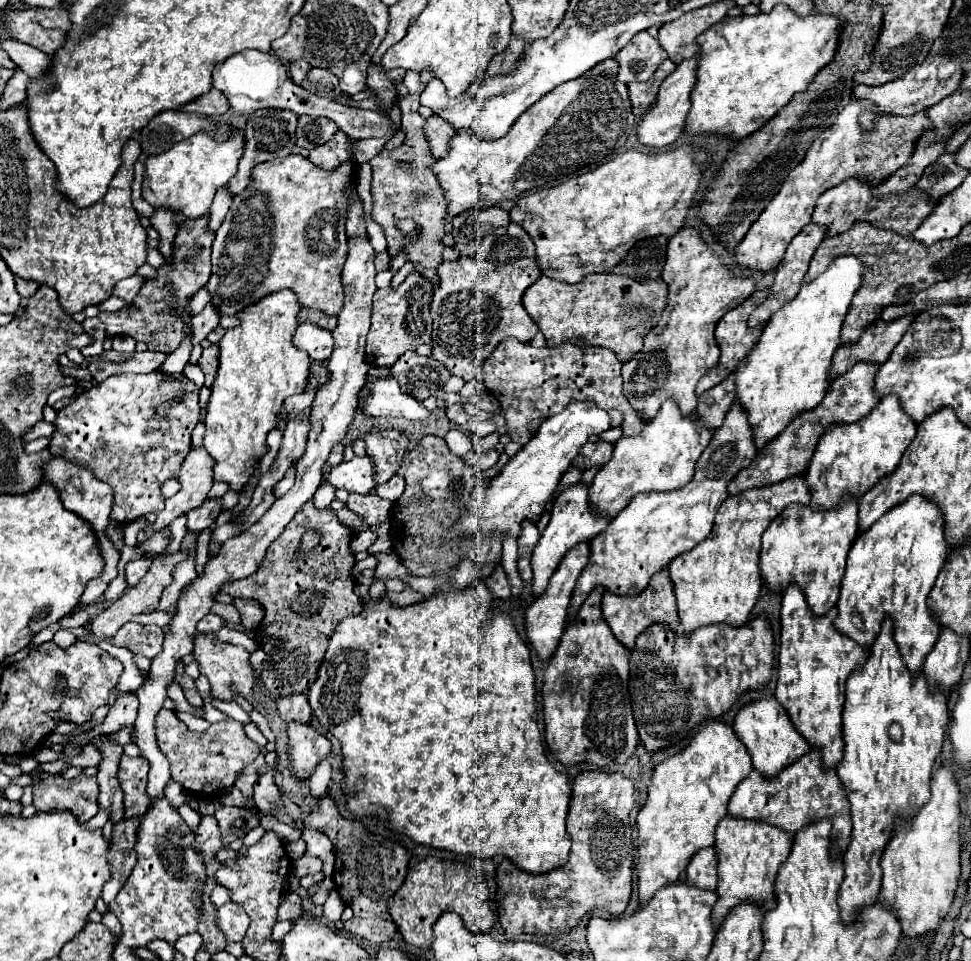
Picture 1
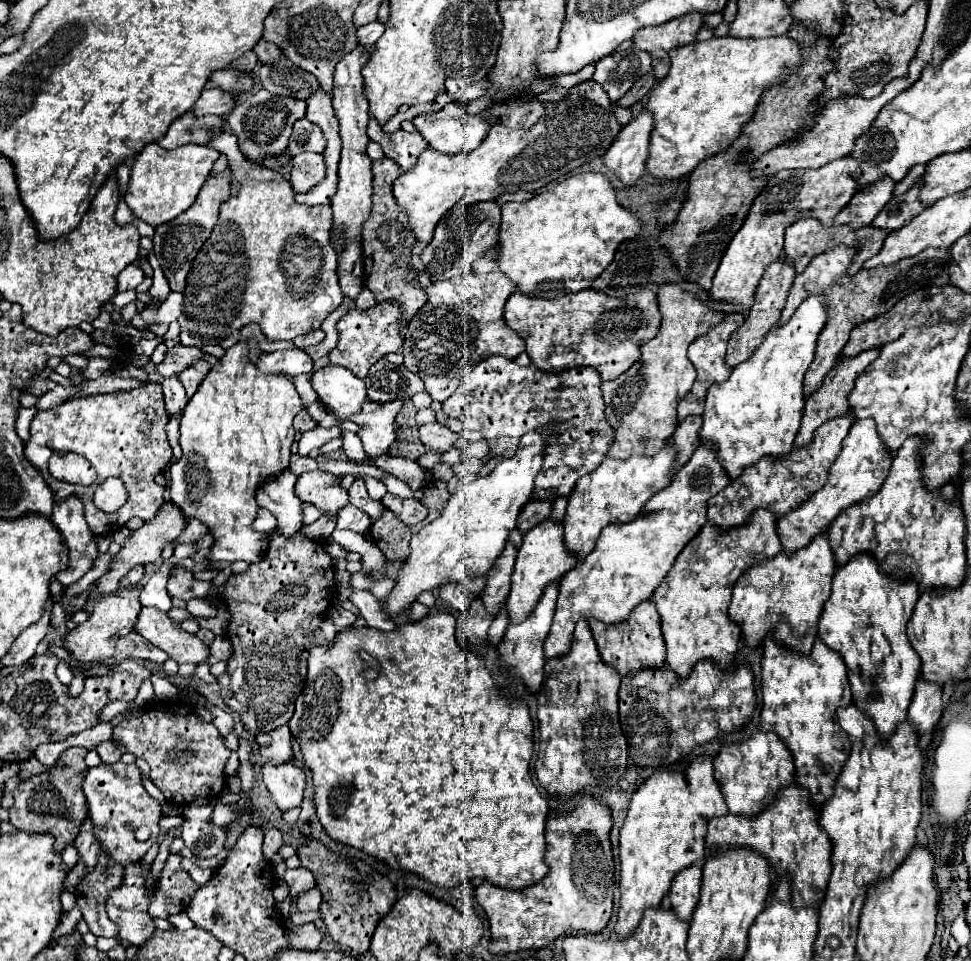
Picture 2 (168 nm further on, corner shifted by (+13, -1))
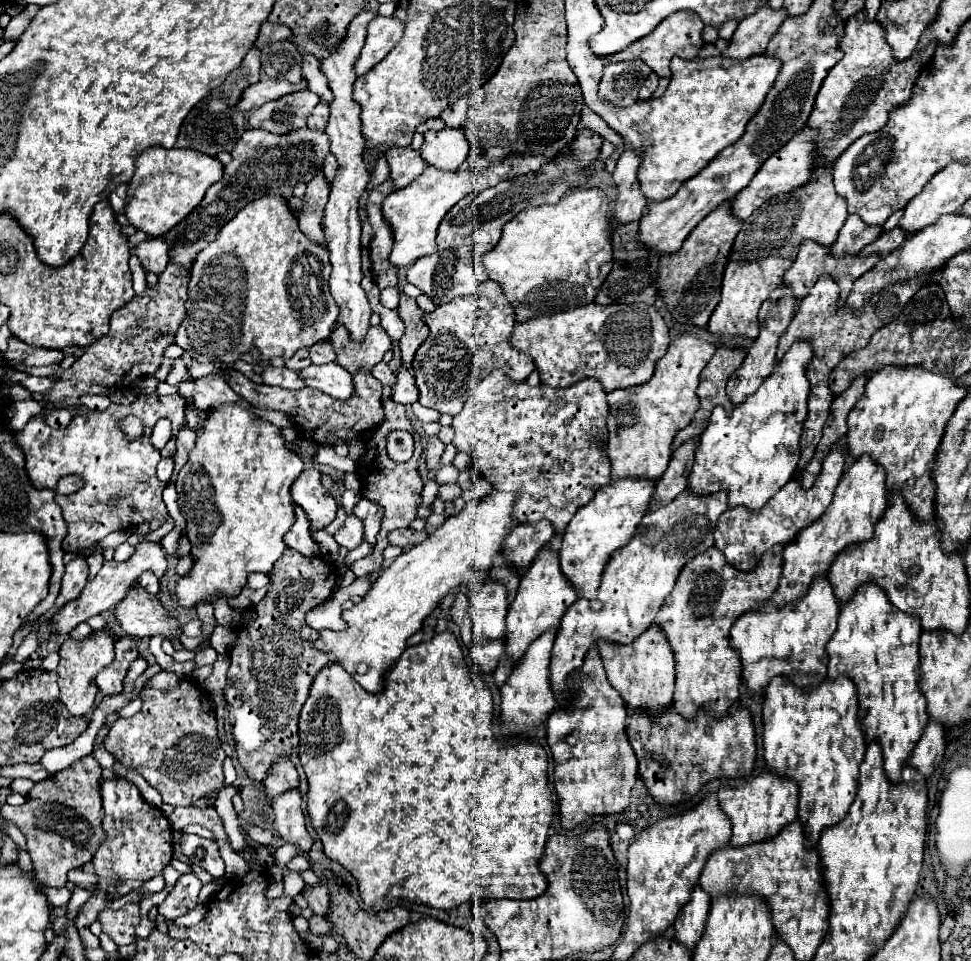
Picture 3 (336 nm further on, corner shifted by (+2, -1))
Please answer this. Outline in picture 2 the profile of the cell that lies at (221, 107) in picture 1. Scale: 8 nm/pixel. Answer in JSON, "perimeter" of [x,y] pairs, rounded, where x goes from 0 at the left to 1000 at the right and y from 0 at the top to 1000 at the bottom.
{"perimeter":[[[214,91],[208,95],[206,103],[202,105],[200,118],[204,122],[206,120],[231,120],[231,118],[237,118],[243,107],[245,107],[245,99],[229,95],[225,91],[222,93]]]}

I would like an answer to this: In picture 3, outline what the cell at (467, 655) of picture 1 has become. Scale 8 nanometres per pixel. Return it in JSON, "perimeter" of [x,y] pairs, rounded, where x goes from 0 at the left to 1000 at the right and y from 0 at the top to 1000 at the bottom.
{"perimeter":[[[464,657],[448,661],[440,669],[419,673],[407,692],[394,702],[394,719],[376,719],[351,690],[335,692],[318,719],[318,727],[308,744],[308,790],[318,811],[316,840],[320,856],[333,875],[337,892],[349,896],[370,917],[370,927],[376,942],[394,942],[407,933],[446,942],[450,946],[467,946],[487,931],[499,931],[502,935],[549,935],[563,925],[561,908],[555,904],[555,896],[561,886],[565,861],[570,852],[570,831],[563,819],[563,784],[557,773],[537,767],[510,767],[502,763],[502,752],[508,750],[508,725],[504,715],[485,700],[485,692],[479,688],[475,671]]]}

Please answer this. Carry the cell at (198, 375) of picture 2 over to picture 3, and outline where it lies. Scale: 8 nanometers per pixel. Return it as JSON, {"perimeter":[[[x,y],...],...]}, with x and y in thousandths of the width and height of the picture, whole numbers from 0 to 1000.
{"perimeter":[[[211,390],[207,394],[201,394],[201,407],[199,417],[201,424],[215,428],[219,424],[232,421],[236,417],[246,417],[248,413],[234,401],[234,396],[228,390]]]}

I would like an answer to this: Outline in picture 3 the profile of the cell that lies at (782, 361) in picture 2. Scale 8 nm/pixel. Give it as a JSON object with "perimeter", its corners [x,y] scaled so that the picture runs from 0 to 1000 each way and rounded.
{"perimeter":[[[821,353],[806,374],[798,380],[796,388],[790,390],[784,399],[784,403],[771,411],[765,419],[757,421],[753,432],[747,430],[745,424],[736,424],[732,438],[728,446],[722,453],[722,461],[716,469],[716,484],[710,494],[710,507],[720,513],[736,513],[736,511],[749,511],[751,513],[751,525],[767,525],[771,530],[782,530],[794,519],[819,492],[821,482],[825,476],[823,457],[827,451],[827,440],[831,436],[831,413],[833,413],[833,394],[831,394],[831,380],[837,374],[837,359],[829,353]]]}

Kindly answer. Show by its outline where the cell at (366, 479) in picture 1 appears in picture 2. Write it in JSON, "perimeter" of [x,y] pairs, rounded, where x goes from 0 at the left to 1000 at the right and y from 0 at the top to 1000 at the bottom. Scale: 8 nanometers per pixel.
{"perimeter":[[[327,488],[309,494],[307,501],[305,501],[303,513],[307,515],[307,519],[309,519],[311,523],[319,523],[319,525],[327,528],[330,534],[348,534],[354,525],[358,525],[358,511],[354,511],[354,509],[346,503],[346,496],[344,496],[344,494],[334,492],[334,490],[327,490]]]}

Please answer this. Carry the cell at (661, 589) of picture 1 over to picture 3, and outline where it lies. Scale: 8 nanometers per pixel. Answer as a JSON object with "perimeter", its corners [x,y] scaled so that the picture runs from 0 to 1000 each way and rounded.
{"perimeter":[[[673,648],[660,663],[656,663],[648,671],[629,669],[623,665],[615,667],[615,677],[621,686],[627,711],[642,723],[644,732],[650,738],[670,738],[681,740],[691,734],[693,713],[695,713],[695,682],[689,673],[687,661],[677,648]]]}

